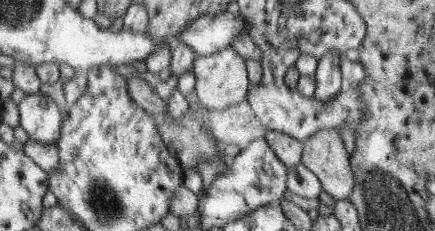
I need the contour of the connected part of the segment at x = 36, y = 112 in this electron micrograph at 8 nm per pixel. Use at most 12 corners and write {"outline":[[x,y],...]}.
{"outline":[[41,93],[18,104],[20,126],[29,140],[54,143],[64,110]]}

